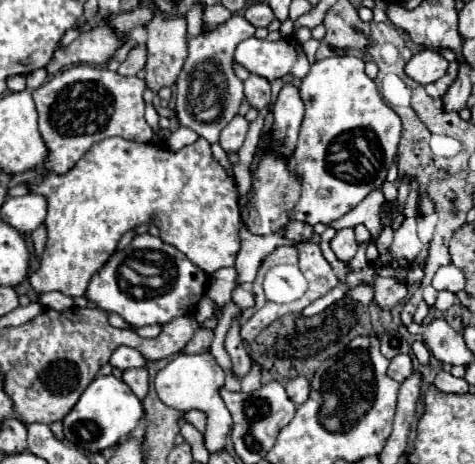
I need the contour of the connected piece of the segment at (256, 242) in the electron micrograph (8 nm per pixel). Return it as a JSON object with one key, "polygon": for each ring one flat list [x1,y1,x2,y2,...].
{"polygon":[[241,224,241,250,237,254,237,264,235,264,235,268,239,272,237,282,239,284,253,282,255,274,261,266,261,260,271,250,275,250,275,246,291,246,291,244,297,244,297,242,289,242,283,234,275,234,273,242,269,242,267,236,255,236]]}

